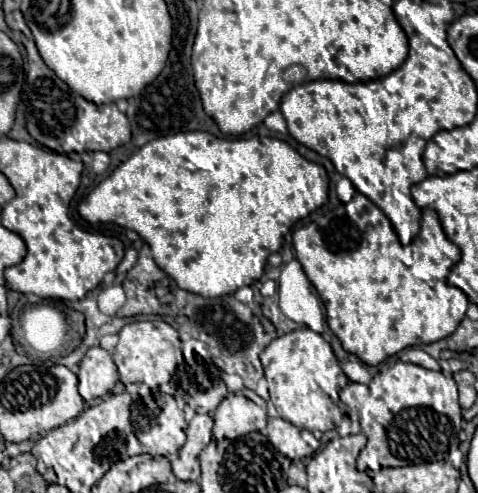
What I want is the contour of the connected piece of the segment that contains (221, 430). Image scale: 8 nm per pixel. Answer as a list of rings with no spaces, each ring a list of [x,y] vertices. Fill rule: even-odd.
[[[228,394],[214,412],[214,428],[212,434],[216,440],[240,438],[244,434],[256,432],[260,426],[266,426],[266,408],[258,406],[256,402],[248,402],[242,394]]]

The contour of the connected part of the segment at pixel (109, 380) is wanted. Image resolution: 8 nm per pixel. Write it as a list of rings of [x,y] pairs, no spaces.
[[[88,348],[86,356],[80,362],[80,396],[88,402],[108,394],[118,382],[118,370],[108,350],[104,348]]]

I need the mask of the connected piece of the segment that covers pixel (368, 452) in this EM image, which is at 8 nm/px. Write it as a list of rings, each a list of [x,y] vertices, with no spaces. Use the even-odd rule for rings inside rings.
[[[398,360],[392,368],[378,372],[369,386],[351,382],[340,391],[339,396],[348,407],[357,407],[361,432],[367,437],[367,444],[357,458],[356,466],[359,471],[367,469],[378,471],[382,468],[380,464],[410,466],[410,464],[436,462],[436,460],[450,460],[456,468],[462,466],[462,454],[458,450],[458,432],[462,424],[458,390],[456,390],[456,382],[452,378],[446,378],[442,372],[426,370],[412,362]]]

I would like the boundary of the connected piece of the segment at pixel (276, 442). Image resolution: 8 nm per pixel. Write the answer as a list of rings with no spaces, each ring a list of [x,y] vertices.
[[[270,418],[266,426],[270,444],[290,460],[302,460],[312,456],[320,447],[320,441],[308,430],[299,429],[284,418]]]

